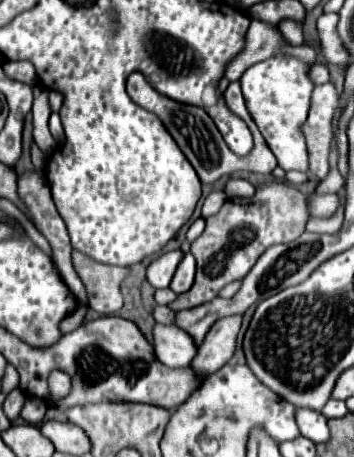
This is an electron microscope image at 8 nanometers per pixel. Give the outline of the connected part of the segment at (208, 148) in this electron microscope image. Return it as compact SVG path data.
M134 72L134 74L128 76L126 90L128 90L130 98L132 98L138 106L142 106L142 108L148 110L148 112L154 112L154 114L164 122L166 130L172 134L172 138L176 140L176 144L180 146L180 150L184 152L184 156L188 158L188 162L194 166L194 170L196 170L200 182L204 182L204 184L212 184L212 182L216 182L216 180L222 178L222 176L232 176L234 172L270 174L270 172L278 166L274 154L272 154L270 148L266 146L266 142L264 142L264 138L262 138L258 126L255 124L254 120L252 120L250 112L246 110L246 106L244 106L244 98L242 98L240 82L230 82L230 86L228 86L226 92L224 92L224 98L226 98L228 108L230 108L234 114L238 114L238 116L246 122L252 133L254 147L252 152L250 152L248 156L244 156L244 158L234 156L234 154L230 152L230 148L228 148L226 142L222 140L222 136L220 136L216 124L208 118L208 114L206 114L202 108L186 106L186 104L178 104L178 102L174 102L174 100L170 100L170 98L158 94L158 92L146 82L146 78L144 78L140 72Z

